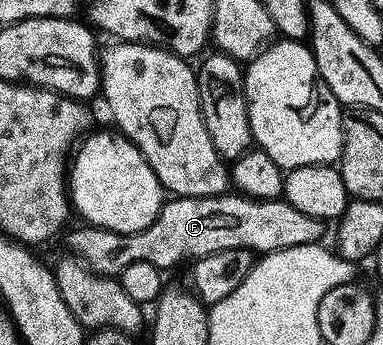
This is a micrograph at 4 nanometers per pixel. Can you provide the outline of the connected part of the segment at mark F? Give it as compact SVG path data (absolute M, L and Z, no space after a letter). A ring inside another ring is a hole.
M239 194L213 198L176 197L163 205L156 221L135 235L121 235L96 228L77 230L69 238L74 255L94 275L117 278L131 264L155 264L163 272L183 260L198 260L225 251L247 249L256 254L273 254L310 245L317 220L299 212L282 199L254 201Z

